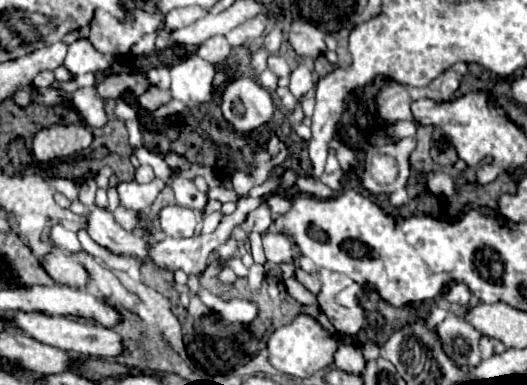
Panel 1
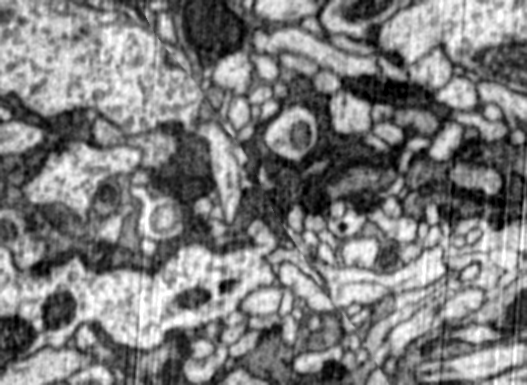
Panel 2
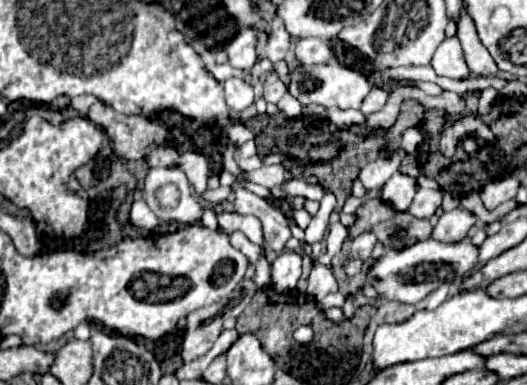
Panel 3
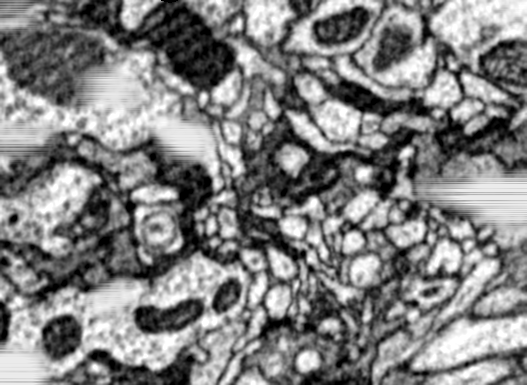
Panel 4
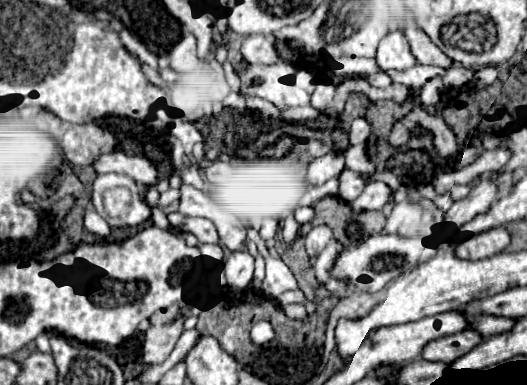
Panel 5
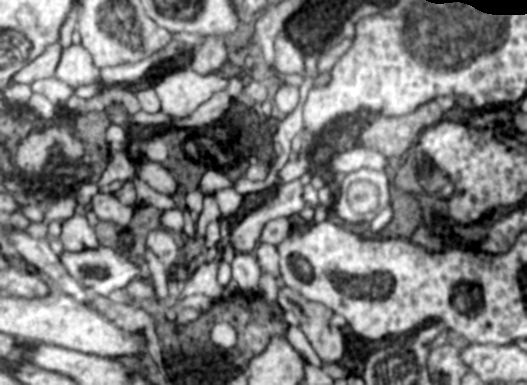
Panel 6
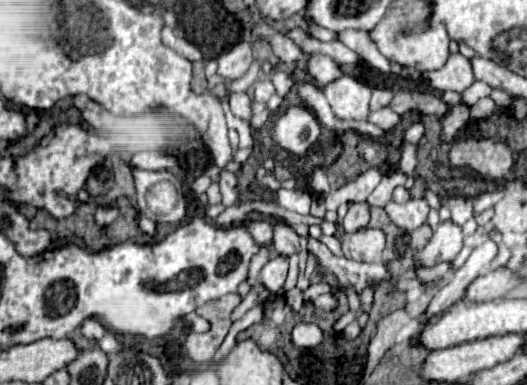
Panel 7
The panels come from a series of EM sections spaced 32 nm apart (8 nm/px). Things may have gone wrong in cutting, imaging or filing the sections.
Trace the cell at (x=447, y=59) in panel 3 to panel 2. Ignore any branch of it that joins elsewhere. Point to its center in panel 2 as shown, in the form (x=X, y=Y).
(x=460, y=93)

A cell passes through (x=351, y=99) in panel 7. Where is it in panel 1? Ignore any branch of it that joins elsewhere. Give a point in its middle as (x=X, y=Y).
(x=190, y=80)

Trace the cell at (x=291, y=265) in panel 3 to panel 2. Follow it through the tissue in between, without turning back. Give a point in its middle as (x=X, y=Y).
(x=265, y=301)

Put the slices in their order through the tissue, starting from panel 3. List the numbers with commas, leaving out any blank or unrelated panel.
3, 5, 6, 4, 7, 1, 2

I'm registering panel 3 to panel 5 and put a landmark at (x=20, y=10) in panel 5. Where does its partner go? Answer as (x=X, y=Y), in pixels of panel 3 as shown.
(x=79, y=0)

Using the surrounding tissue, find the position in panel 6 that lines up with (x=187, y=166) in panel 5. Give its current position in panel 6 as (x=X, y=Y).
(x=289, y=165)

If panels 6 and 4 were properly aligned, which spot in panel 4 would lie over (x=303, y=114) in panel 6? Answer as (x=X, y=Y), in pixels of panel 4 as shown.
(x=216, y=144)

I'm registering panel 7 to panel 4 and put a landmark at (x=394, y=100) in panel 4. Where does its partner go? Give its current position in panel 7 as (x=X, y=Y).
(x=403, y=78)

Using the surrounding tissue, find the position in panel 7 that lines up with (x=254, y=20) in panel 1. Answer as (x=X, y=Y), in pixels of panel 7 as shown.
(x=285, y=45)

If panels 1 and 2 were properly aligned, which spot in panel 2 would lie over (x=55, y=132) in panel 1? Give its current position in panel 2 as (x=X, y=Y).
(x=482, y=167)

